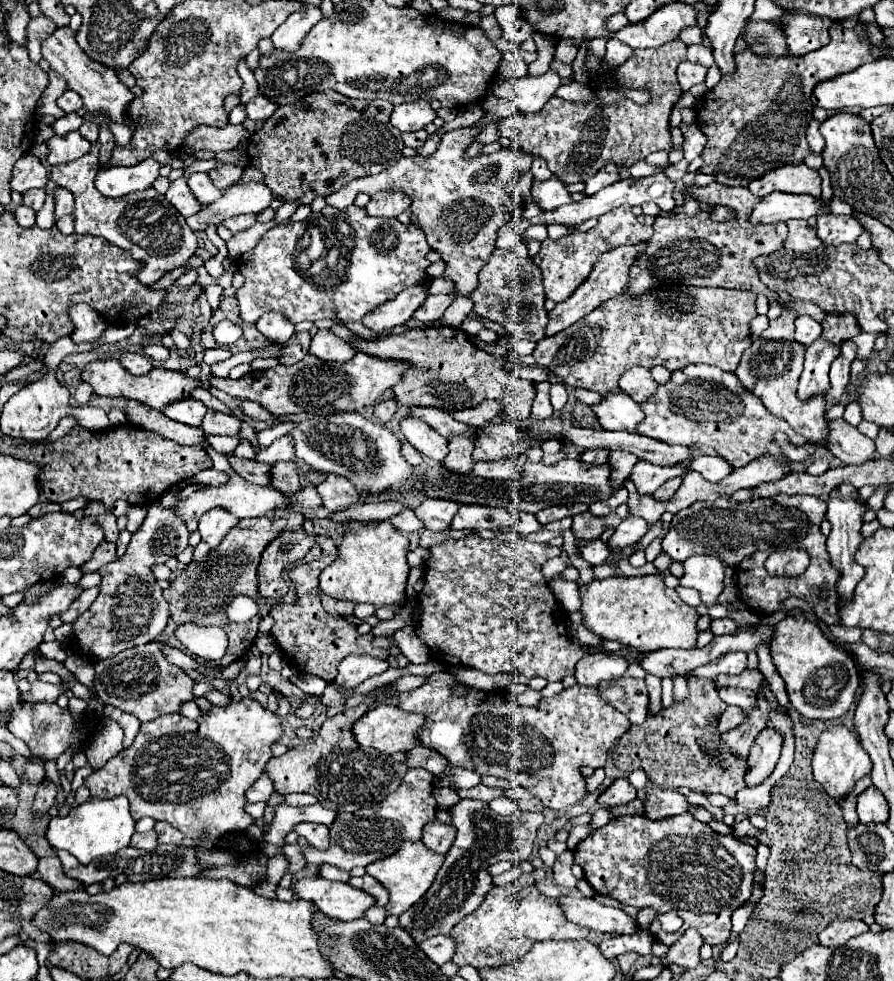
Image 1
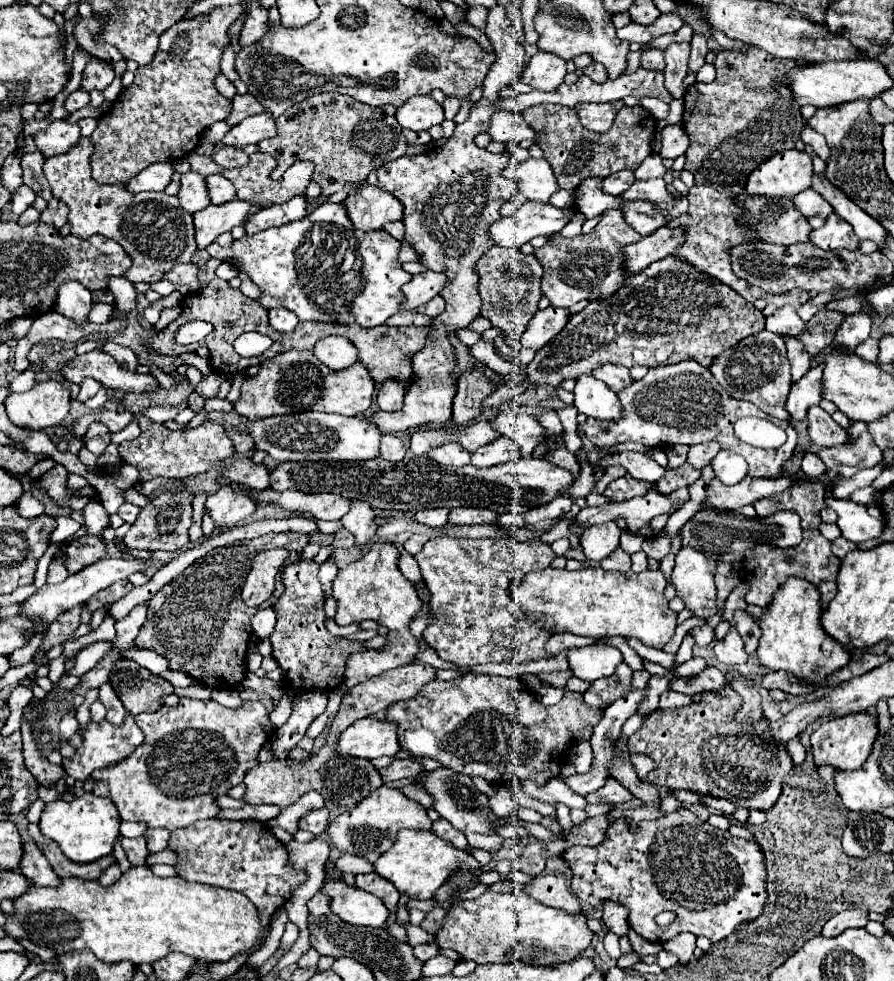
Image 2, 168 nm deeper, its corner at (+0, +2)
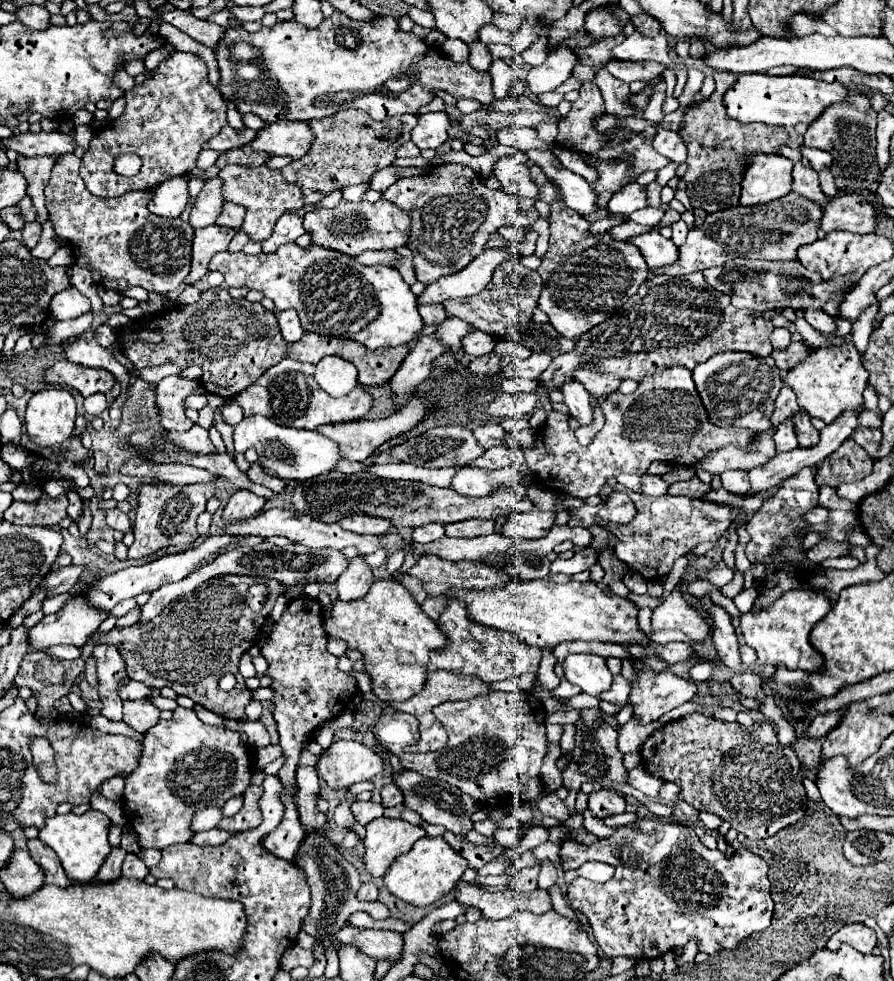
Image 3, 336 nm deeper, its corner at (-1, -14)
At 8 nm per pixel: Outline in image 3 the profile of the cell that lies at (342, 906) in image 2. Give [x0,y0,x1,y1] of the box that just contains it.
[335,926,403,962]

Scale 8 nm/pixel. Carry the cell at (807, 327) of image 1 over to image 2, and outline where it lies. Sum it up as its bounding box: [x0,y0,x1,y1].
[766,304,806,336]

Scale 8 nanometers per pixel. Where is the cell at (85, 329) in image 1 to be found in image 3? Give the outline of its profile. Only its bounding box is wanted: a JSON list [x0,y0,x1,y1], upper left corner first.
[49,286,91,320]

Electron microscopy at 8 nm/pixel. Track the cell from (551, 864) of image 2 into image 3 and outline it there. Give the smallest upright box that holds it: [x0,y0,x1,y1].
[537,860,557,890]

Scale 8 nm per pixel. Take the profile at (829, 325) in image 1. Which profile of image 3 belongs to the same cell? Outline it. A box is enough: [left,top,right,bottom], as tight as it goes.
[769,342,813,372]

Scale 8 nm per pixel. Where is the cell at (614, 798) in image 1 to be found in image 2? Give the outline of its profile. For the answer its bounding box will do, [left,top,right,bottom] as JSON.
[586,776,632,804]

